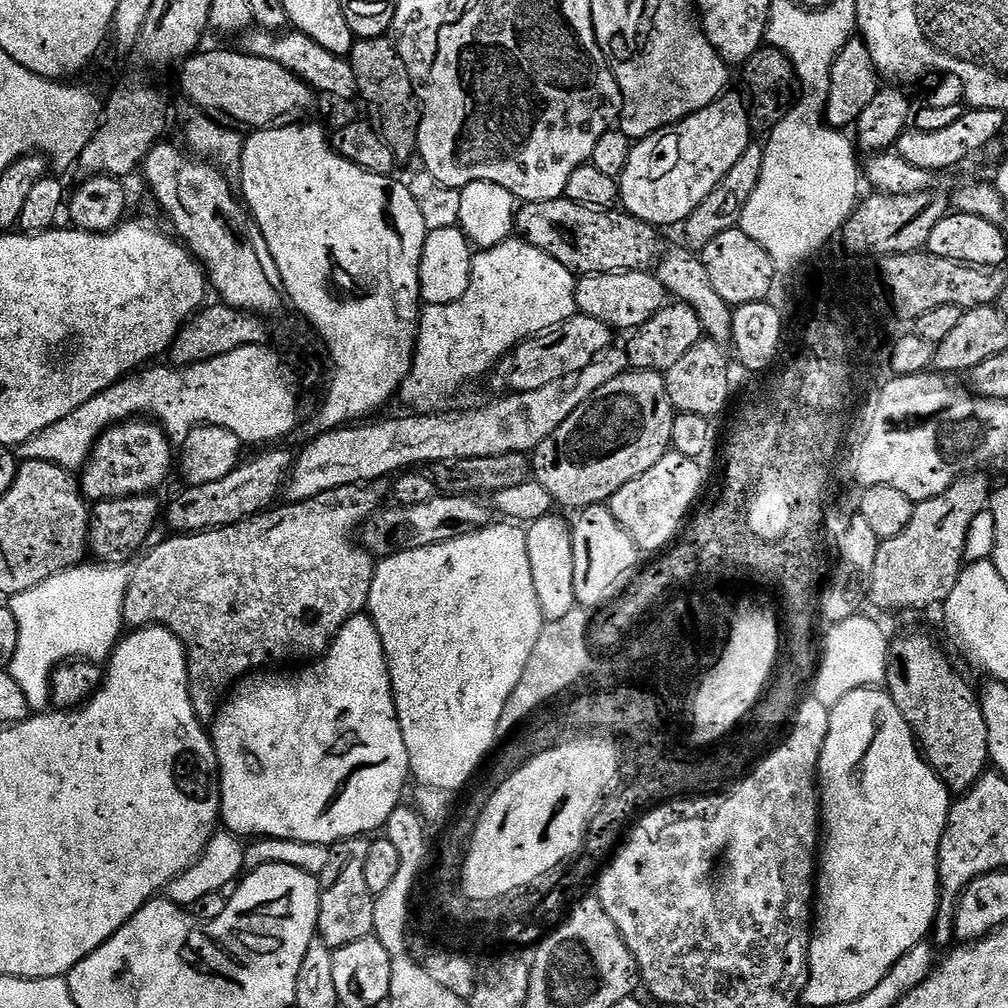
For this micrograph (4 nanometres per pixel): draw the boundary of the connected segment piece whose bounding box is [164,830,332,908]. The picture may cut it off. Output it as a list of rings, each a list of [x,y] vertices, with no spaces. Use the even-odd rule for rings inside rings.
[[[218,830],[207,843],[206,850],[196,860],[194,866],[187,868],[176,879],[172,879],[166,887],[165,897],[183,908],[190,908],[194,902],[198,902],[203,895],[219,892],[222,898],[229,900],[238,894],[240,885],[239,876],[244,869],[261,868],[264,864],[285,864],[294,866],[298,870],[306,870],[306,874],[319,877],[322,870],[326,870],[326,862],[330,862],[332,848],[326,844],[311,844],[310,842],[298,842],[297,840],[273,840],[260,838],[248,848],[244,856],[243,841],[227,830]]]

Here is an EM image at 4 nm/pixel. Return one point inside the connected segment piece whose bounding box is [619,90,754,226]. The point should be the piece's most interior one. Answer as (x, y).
(672, 171)

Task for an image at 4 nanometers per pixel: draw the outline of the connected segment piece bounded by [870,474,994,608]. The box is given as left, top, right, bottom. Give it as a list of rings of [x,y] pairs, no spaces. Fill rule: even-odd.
[[[973,474],[956,480],[950,490],[938,494],[929,500],[916,504],[914,514],[910,518],[910,526],[889,540],[881,540],[878,546],[878,558],[874,558],[874,578],[870,593],[871,603],[880,608],[928,608],[931,604],[943,605],[948,599],[950,590],[954,590],[954,582],[958,582],[960,570],[964,567],[964,551],[966,550],[966,534],[970,534],[970,522],[978,518],[989,507],[994,484],[987,480],[987,475]]]

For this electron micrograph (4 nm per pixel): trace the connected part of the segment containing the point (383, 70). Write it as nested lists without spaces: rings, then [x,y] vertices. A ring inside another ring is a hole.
[[[379,36],[369,40],[357,39],[352,46],[350,63],[356,79],[356,91],[368,103],[367,115],[377,132],[390,146],[397,162],[404,162],[417,155],[418,126],[420,125],[420,102],[406,70],[406,62],[398,54],[391,39]]]

